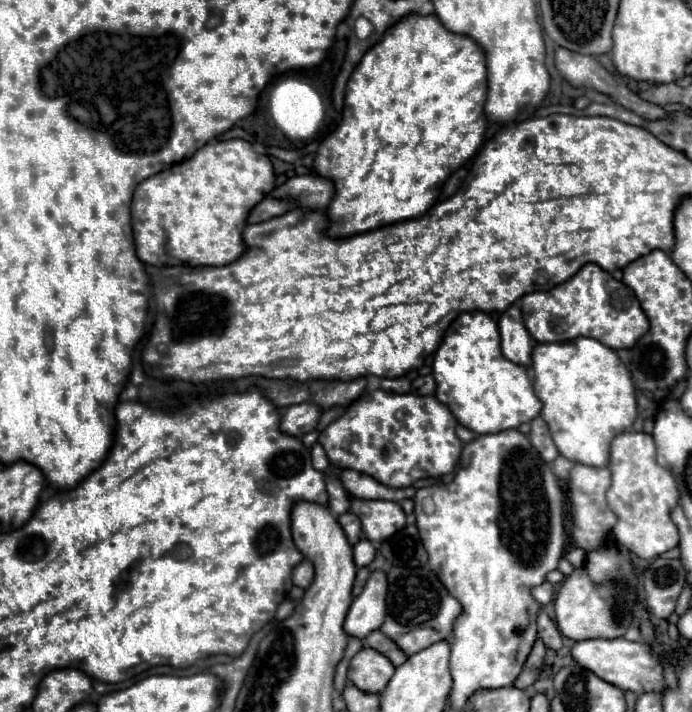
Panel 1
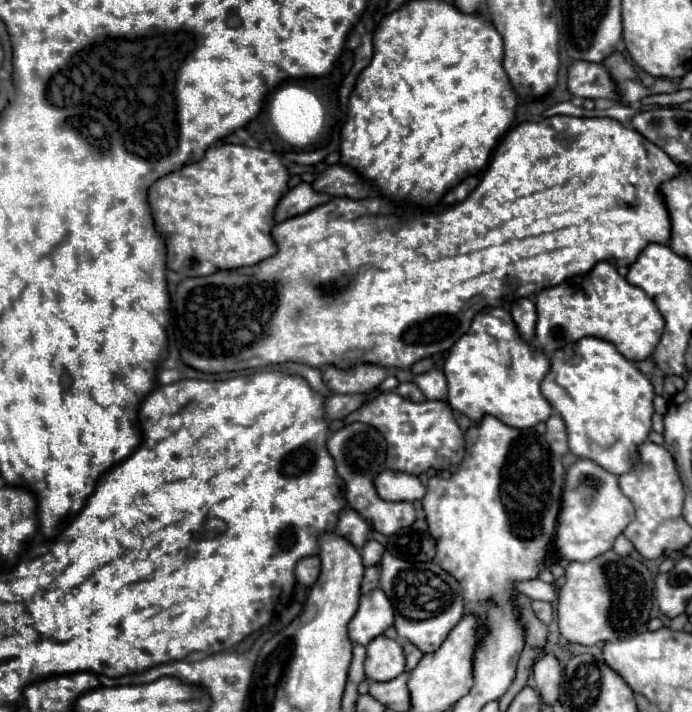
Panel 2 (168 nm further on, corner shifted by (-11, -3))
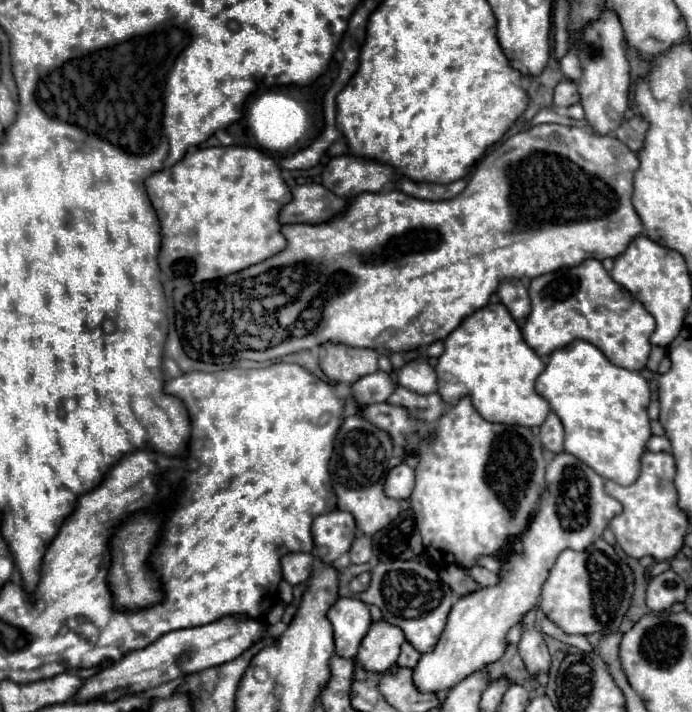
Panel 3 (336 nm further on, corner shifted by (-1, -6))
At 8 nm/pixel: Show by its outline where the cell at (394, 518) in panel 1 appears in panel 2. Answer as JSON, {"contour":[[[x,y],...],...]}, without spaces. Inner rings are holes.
{"contour":[[[351,423],[343,429],[339,429],[337,433],[333,433],[327,441],[327,449],[329,455],[335,461],[337,467],[337,475],[345,481],[347,485],[347,501],[349,505],[363,515],[363,519],[371,519],[375,531],[383,533],[383,535],[395,535],[399,529],[409,527],[411,523],[415,523],[415,509],[411,503],[389,503],[379,499],[375,487],[373,487],[373,479],[375,473],[383,471],[383,461],[385,461],[385,449],[387,445],[383,443],[383,437],[379,435],[379,431],[375,431],[373,427],[365,425],[365,423]]]}

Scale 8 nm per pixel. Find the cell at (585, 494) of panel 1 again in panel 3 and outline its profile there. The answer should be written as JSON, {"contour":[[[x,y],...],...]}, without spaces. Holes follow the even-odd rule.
{"contour":[[[557,454],[545,472],[547,492],[541,494],[535,516],[521,534],[521,552],[511,552],[499,570],[499,582],[489,588],[479,588],[461,596],[447,618],[447,626],[433,652],[421,656],[413,670],[413,682],[419,690],[441,692],[453,688],[473,672],[479,672],[491,662],[497,662],[507,648],[507,632],[537,606],[541,588],[547,580],[557,554],[565,548],[585,550],[593,538],[599,538],[609,526],[609,520],[621,514],[621,504],[605,494],[601,478],[593,468],[577,460],[573,454]]]}

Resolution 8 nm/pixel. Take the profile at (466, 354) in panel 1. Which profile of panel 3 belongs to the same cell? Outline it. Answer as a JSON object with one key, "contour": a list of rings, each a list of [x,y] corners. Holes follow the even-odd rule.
{"contour":[[[489,304],[465,318],[457,330],[445,338],[445,352],[437,362],[439,394],[453,406],[461,394],[469,394],[475,410],[489,422],[541,426],[549,414],[549,404],[535,390],[535,380],[545,370],[545,362],[529,350],[521,328],[509,310],[499,304]]]}

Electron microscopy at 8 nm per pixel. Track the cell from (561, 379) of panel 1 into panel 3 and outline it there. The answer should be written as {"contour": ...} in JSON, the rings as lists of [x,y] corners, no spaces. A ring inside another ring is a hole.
{"contour":[[[575,340],[573,344],[555,350],[543,374],[537,378],[537,392],[549,402],[551,410],[561,418],[565,426],[565,452],[581,458],[587,466],[591,466],[597,474],[607,480],[613,480],[621,486],[629,486],[637,480],[641,454],[645,452],[645,444],[651,438],[651,426],[647,416],[647,406],[651,402],[649,382],[639,374],[619,366],[613,366],[597,346],[585,340]]]}

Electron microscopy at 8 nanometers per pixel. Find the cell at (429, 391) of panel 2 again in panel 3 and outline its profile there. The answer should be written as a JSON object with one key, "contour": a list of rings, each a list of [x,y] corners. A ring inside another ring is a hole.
{"contour":[[[415,358],[407,362],[397,372],[397,382],[417,394],[431,394],[437,392],[437,376],[435,370],[429,366],[427,358]]]}

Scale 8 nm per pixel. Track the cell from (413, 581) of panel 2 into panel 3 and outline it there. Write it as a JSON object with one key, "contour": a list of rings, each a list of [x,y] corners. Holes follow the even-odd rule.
{"contour":[[[397,560],[397,562],[379,562],[371,574],[371,586],[359,594],[367,604],[381,608],[383,618],[401,626],[407,642],[411,642],[421,654],[431,652],[445,628],[447,614],[457,600],[453,590],[439,578],[437,570],[423,566],[417,560]]]}

